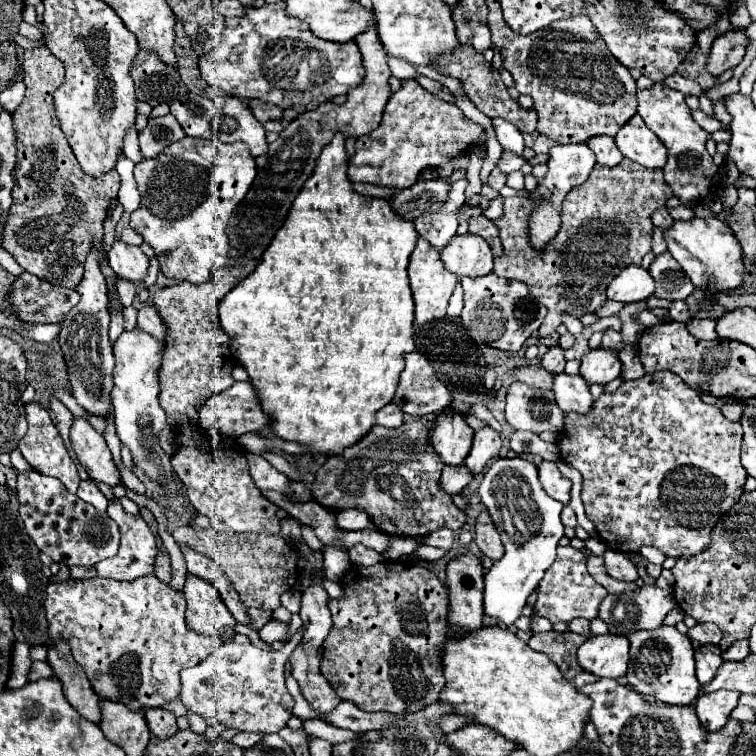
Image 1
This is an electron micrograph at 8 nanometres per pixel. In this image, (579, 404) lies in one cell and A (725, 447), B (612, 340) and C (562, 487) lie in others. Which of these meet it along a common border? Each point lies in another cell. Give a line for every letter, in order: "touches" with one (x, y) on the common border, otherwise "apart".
A: touches (580, 413)
B: apart
C: apart

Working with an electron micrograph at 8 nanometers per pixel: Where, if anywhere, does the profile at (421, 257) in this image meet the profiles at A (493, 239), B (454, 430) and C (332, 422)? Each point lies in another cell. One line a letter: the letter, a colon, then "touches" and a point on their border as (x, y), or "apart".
A: apart
B: apart
C: touches (409, 283)

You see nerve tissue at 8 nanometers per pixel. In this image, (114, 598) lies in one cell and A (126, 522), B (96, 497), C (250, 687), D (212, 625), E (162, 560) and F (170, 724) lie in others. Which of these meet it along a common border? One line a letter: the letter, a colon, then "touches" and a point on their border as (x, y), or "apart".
A: touches (123, 580)
B: apart
C: touches (194, 665)
D: touches (192, 629)
E: touches (159, 578)
F: touches (153, 707)

